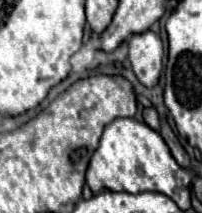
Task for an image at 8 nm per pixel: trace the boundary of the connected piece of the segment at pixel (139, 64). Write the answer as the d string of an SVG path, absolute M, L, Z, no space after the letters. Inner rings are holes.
M153 31L135 33L129 37L129 61L137 79L145 87L153 87L159 81L163 69L163 41Z

